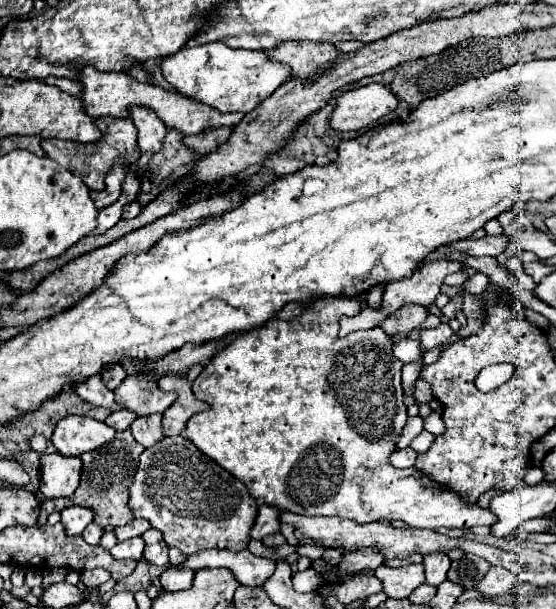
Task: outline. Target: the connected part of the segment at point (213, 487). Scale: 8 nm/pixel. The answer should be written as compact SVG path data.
M176 435L144 449L140 455L138 473L130 485L130 509L136 519L148 519L150 525L162 531L166 545L178 547L182 553L192 555L200 549L228 549L242 551L248 547L252 521L256 521L256 499L250 497L246 485L222 469L216 461L206 457L190 439Z

